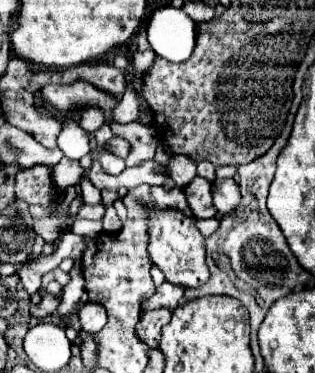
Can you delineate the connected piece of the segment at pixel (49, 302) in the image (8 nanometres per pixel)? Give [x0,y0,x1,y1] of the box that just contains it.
[30,295,60,319]

